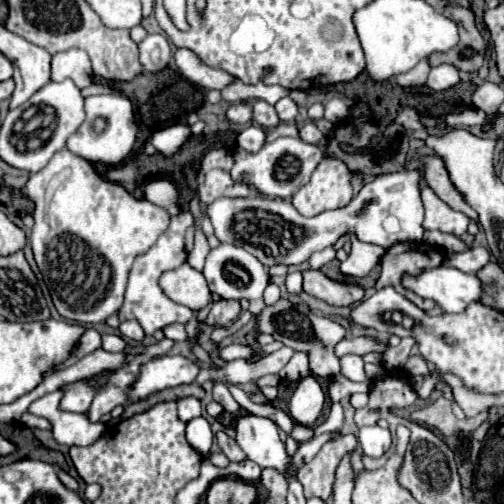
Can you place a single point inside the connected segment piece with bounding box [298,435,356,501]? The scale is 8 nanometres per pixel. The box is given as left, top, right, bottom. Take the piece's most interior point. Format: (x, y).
(317, 477)

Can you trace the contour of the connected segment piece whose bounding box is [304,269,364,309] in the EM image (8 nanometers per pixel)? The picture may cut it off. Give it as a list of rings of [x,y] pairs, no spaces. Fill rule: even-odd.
[[[304,271],[304,291],[334,307],[354,307],[364,299],[364,289],[358,285],[330,281],[322,271]]]

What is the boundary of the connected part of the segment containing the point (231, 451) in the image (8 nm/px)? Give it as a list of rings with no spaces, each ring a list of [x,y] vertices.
[[[220,431],[220,433],[216,435],[216,443],[218,443],[220,451],[222,451],[230,461],[234,461],[234,463],[244,463],[244,461],[246,461],[244,451],[242,451],[242,449],[236,445],[236,441],[230,439],[224,431]]]

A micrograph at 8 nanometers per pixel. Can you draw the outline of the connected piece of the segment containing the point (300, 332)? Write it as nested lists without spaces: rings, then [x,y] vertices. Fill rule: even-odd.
[[[280,297],[274,305],[266,305],[262,309],[262,313],[256,319],[256,325],[258,325],[260,333],[272,335],[276,341],[282,341],[286,347],[290,347],[294,351],[308,353],[310,371],[314,375],[330,377],[330,375],[338,375],[340,373],[340,361],[334,355],[334,345],[340,339],[344,339],[346,329],[340,323],[336,323],[334,319],[322,317],[322,315],[314,315],[306,305],[290,303],[288,299]]]

